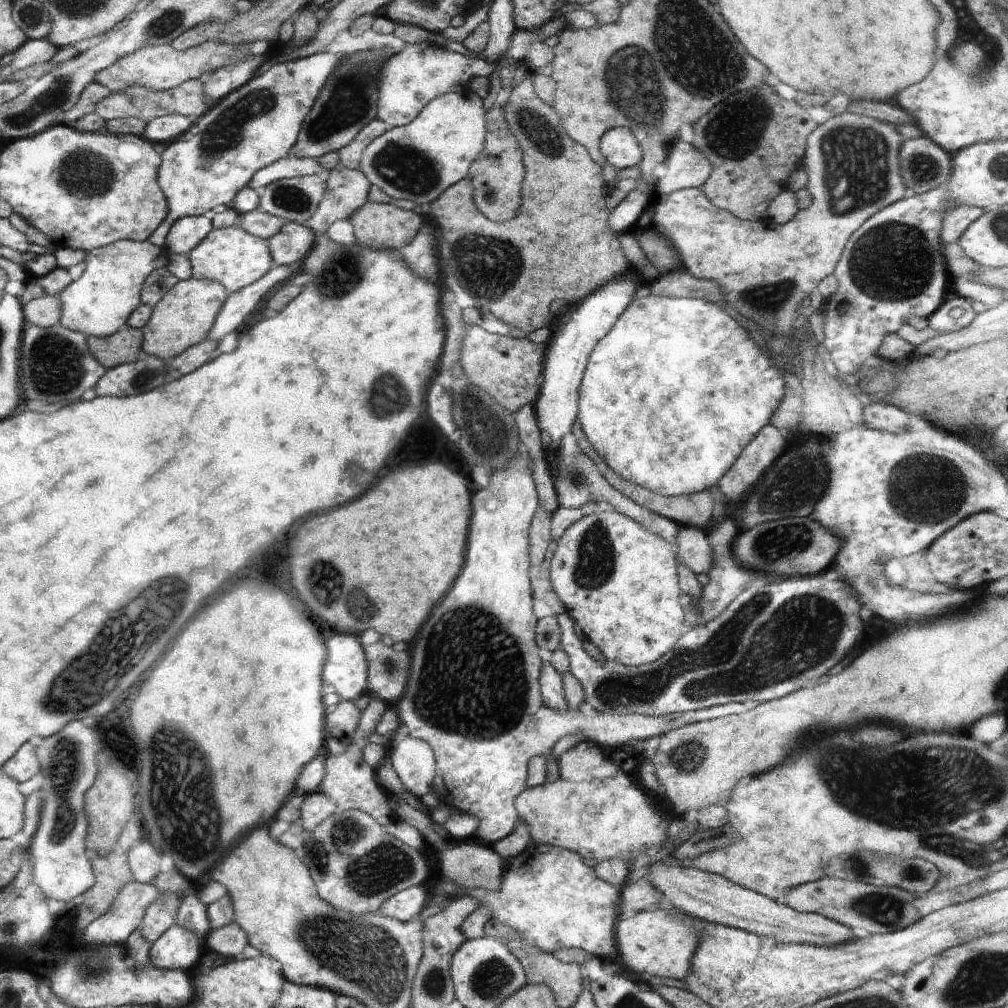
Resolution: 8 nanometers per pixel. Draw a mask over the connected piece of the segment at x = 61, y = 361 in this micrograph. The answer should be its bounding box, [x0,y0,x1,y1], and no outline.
[20,323,107,408]

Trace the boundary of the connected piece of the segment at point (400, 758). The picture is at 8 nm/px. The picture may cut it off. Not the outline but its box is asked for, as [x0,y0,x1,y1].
[390,735,434,800]

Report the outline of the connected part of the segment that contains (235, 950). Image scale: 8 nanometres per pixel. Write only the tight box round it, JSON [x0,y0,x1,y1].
[206,921,249,958]

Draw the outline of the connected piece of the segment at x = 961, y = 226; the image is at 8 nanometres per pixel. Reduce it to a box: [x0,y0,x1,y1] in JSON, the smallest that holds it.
[940,206,984,244]

